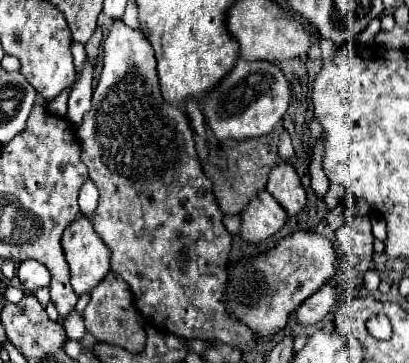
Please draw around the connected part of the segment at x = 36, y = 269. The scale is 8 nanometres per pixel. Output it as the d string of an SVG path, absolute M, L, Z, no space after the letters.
M22 261L18 267L18 279L26 293L34 293L36 289L50 287L50 271L38 261Z

